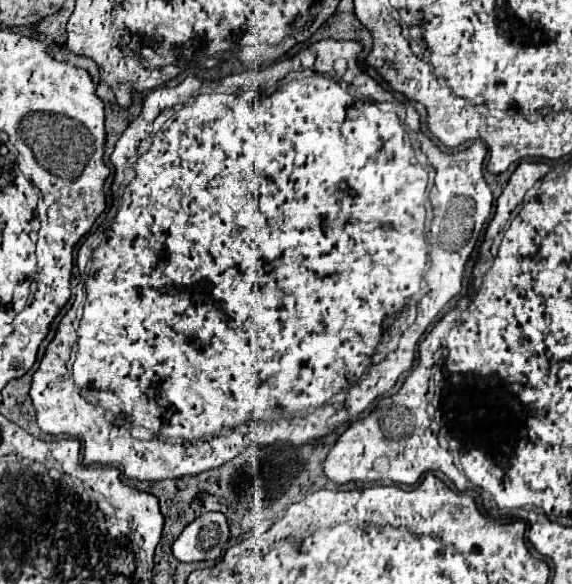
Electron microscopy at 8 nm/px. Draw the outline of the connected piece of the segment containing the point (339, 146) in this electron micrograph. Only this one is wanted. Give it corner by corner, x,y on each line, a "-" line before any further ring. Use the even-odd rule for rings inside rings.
321,39
321,41
300,50
294,56
295,60
302,58
302,56
310,58
310,54
315,56
313,49
335,49
337,59
345,59
351,63
349,67
357,67
357,75
349,77
347,83
353,85
367,99
351,95
339,81
335,81
333,77
327,77
323,73
314,72
309,76
303,74
299,71
300,65
298,64
297,71
290,72
280,82
257,90
235,89
231,93
193,95
195,89
199,89
203,83
211,83
211,81
189,75
187,79
183,79
175,87
153,89
143,99
141,115
135,121
131,121
129,127
119,137
115,151
111,155
111,163
115,165
116,170
112,184
114,195
118,194
118,190
113,187
124,185
125,167
129,167
129,163
135,159
139,143
151,133
151,125
157,119
157,115
161,113
161,109
173,107
177,103
185,103
179,111
175,111
159,127
147,153
143,153
137,159
135,167
133,167
135,175
123,189
115,217
105,221
99,229
105,235
101,245
93,251
93,241
96,241
98,236
94,233
88,236
78,250
76,265
80,271
84,272
82,274
80,272
80,282
76,286
78,291
75,296
80,302
73,302
71,311
67,311
63,315
55,337
51,339
51,343
45,349
41,367
33,375
35,381
31,385
31,401
37,411
39,429
43,433
51,433
51,435
63,433
63,435
73,435
77,439
83,439
85,441
85,465
115,463
115,465
123,467
123,473
129,479
163,481
163,479
179,479
181,475
199,475
203,471
221,467
223,463
245,453
251,447
251,443
273,445
275,441
287,441
287,443
293,443
293,447
301,447
305,443
317,441
317,439
329,435
331,431
335,431
339,425
359,419
359,415
379,395
389,393
393,389
399,375
405,373
407,369
411,369
417,345
427,327
439,317
439,313
445,309
445,305
455,295
461,293
465,265
471,259
471,251
477,245
481,229
487,223
487,219
491,215
491,207
493,207
491,189
489,189
487,181
483,179
483,159
485,159
487,147
481,141
475,141
471,147
467,147
459,153
445,153
427,135
419,137
421,149
427,155
429,165
435,169
433,189
429,191
429,199
435,207
435,219
431,223
431,233
425,237
427,167
423,167
419,163
419,159
415,157
415,147
409,137
409,132
416,134
420,132
419,114
413,106
407,106
406,109
404,104
395,99
392,91
383,89
365,69
359,69
361,63
357,65
357,55
363,51
361,41
-
381,93
391,94
391,99
385,103
374,103
373,101
377,101
377,97
381,97
-
397,114
406,114
404,125
-
432,250
433,271
429,271
-
385,349
397,349
397,359
383,359
383,361
373,359
375,355
383,353

